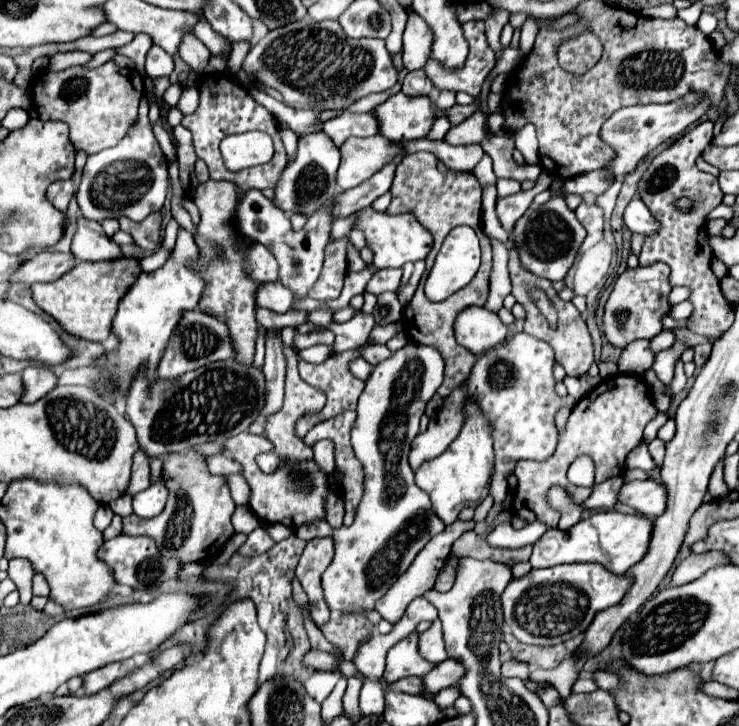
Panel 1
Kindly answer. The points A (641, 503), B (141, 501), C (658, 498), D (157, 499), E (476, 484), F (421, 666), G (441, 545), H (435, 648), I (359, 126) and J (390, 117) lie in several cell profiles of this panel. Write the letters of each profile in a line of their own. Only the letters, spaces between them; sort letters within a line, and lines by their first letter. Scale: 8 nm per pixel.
A C
B D
E
F
G
H
I
J

